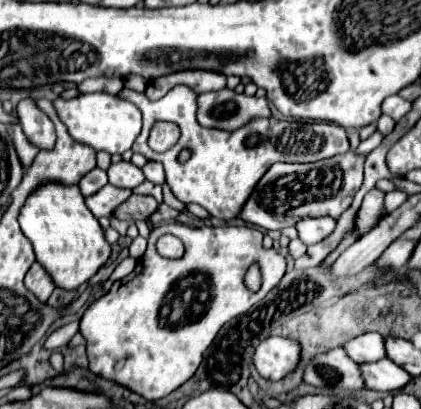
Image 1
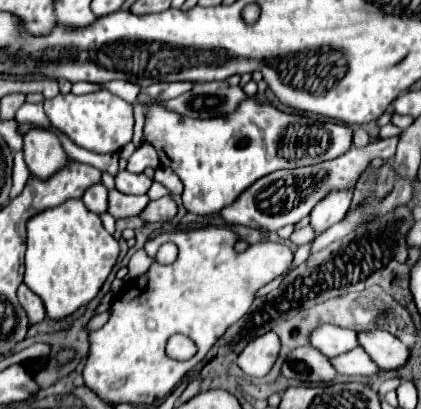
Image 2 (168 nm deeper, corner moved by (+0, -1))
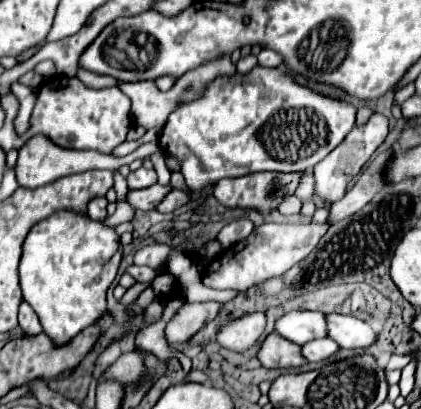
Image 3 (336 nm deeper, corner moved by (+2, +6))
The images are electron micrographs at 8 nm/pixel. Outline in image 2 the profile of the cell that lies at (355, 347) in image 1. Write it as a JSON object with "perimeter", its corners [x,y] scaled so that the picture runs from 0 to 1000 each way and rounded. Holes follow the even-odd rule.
{"perimeter":[[[760,795],[751,809],[741,809],[736,839],[779,873],[798,873],[817,858],[855,848],[855,839],[846,839],[846,809],[812,804],[798,795]]]}

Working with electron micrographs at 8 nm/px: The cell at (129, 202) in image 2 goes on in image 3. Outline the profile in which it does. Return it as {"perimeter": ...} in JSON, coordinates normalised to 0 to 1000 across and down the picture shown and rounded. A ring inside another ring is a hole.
{"perimeter":[[[366,450],[356,460],[337,460],[337,465],[309,465],[304,469],[304,494],[314,499],[314,509],[333,509],[333,513],[366,513],[375,504],[375,494],[385,494],[385,484],[409,465],[409,450],[385,455],[385,450]]]}

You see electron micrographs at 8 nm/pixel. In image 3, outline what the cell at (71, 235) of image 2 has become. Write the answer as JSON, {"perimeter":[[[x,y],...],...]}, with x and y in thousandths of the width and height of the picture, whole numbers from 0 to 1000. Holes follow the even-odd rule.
{"perimeter":[[[157,513],[124,523],[119,533],[90,543],[71,562],[48,636],[48,694],[57,733],[90,768],[100,807],[128,836],[128,846],[162,841],[185,812],[228,792],[252,768],[252,709],[276,680],[285,645],[280,606],[285,606],[285,577],[247,543],[223,543],[209,528],[190,528]]]}

